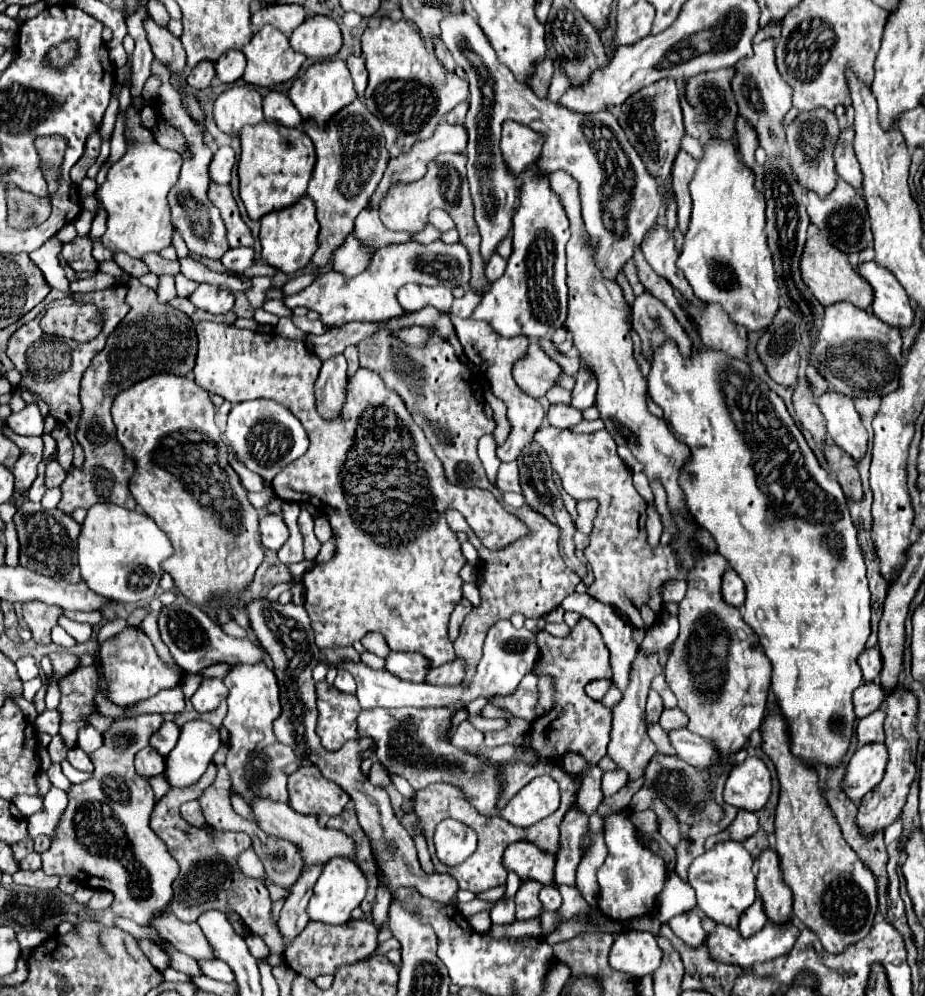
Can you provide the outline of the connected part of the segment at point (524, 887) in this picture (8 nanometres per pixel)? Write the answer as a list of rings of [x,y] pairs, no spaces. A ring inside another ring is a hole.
[[[525,879],[521,881],[519,891],[515,893],[515,907],[517,907],[517,919],[529,919],[541,915],[541,903],[537,899],[539,889],[543,885],[537,883],[535,879]]]

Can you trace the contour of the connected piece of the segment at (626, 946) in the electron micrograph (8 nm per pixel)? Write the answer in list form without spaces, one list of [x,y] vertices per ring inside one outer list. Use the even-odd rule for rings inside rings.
[[[629,929],[615,937],[609,963],[613,969],[641,979],[645,975],[653,975],[659,969],[661,959],[663,951],[651,933]]]

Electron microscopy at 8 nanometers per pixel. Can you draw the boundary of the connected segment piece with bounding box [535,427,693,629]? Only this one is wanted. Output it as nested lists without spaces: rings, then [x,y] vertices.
[[[545,427],[535,433],[535,439],[547,451],[553,471],[558,473],[564,490],[571,497],[580,501],[580,493],[585,493],[585,499],[595,497],[599,501],[599,515],[593,523],[591,543],[585,549],[585,557],[595,575],[595,583],[587,593],[623,611],[635,627],[651,627],[663,603],[659,587],[667,579],[685,579],[685,569],[693,567],[689,549],[681,551],[683,567],[679,567],[669,547],[651,549],[647,545],[645,501],[635,491],[631,471],[617,455],[617,445],[605,429],[595,433],[575,433],[571,429]]]

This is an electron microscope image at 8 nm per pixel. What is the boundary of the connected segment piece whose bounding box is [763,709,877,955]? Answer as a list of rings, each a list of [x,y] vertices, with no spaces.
[[[773,709],[763,723],[763,751],[775,763],[781,783],[775,815],[775,851],[781,859],[783,879],[793,891],[793,915],[819,937],[827,953],[837,955],[861,941],[873,927],[877,913],[875,877],[845,843],[817,787],[817,771],[791,755],[785,723],[781,723],[777,709]]]

